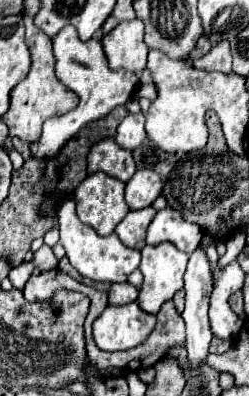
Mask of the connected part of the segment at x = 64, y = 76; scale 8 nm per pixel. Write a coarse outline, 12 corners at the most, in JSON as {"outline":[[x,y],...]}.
{"outline":[[67,25],[55,75],[79,105],[43,123],[33,157],[55,157],[87,123],[125,105],[139,83],[109,69],[97,39]]}

